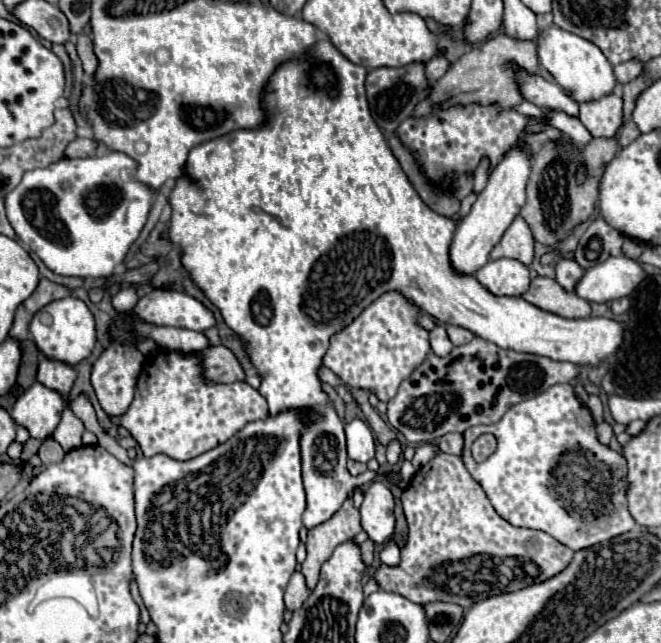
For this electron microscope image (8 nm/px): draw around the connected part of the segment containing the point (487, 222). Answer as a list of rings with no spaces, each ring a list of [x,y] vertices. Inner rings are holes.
[[[512,148],[502,162],[492,170],[488,176],[488,184],[474,202],[470,214],[462,218],[462,222],[456,228],[456,234],[450,244],[450,264],[458,274],[476,274],[490,256],[490,250],[500,242],[506,228],[512,224],[512,220],[518,216],[520,208],[526,200],[526,182],[530,174],[530,154],[524,148]]]

